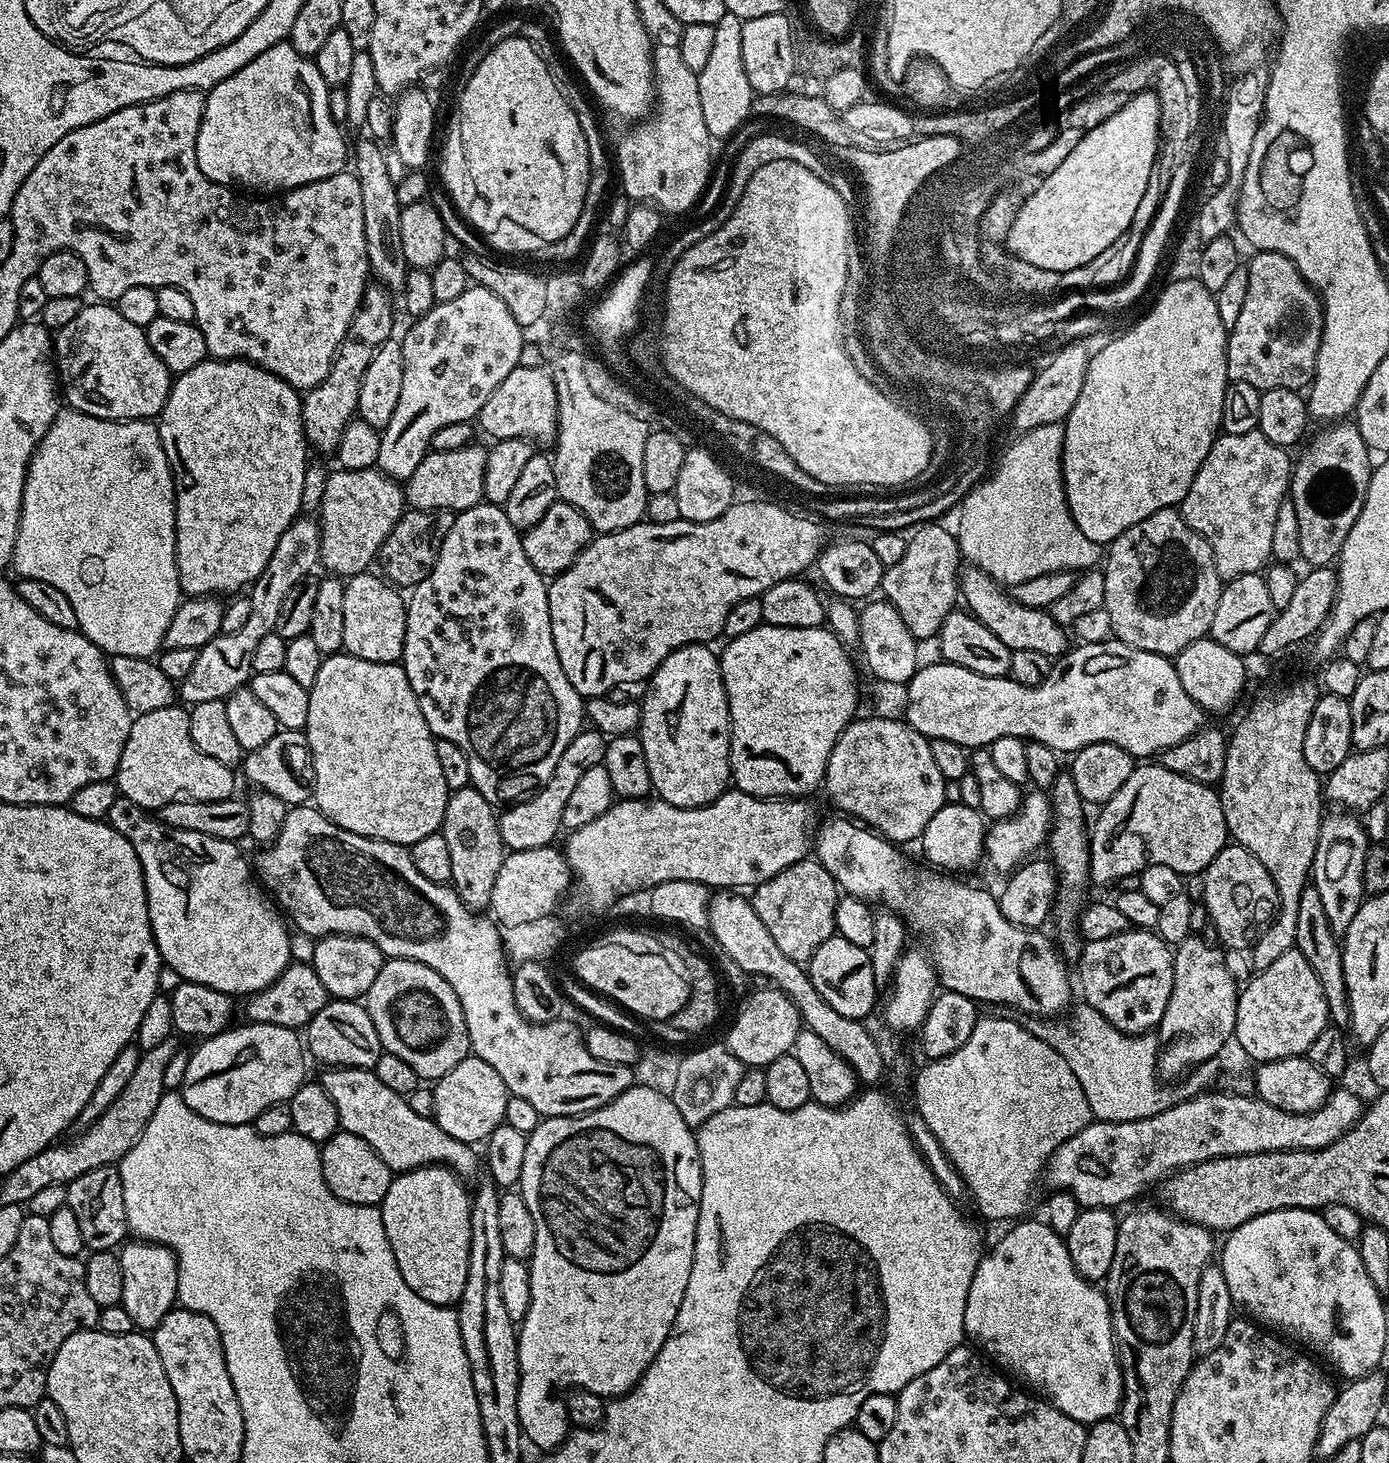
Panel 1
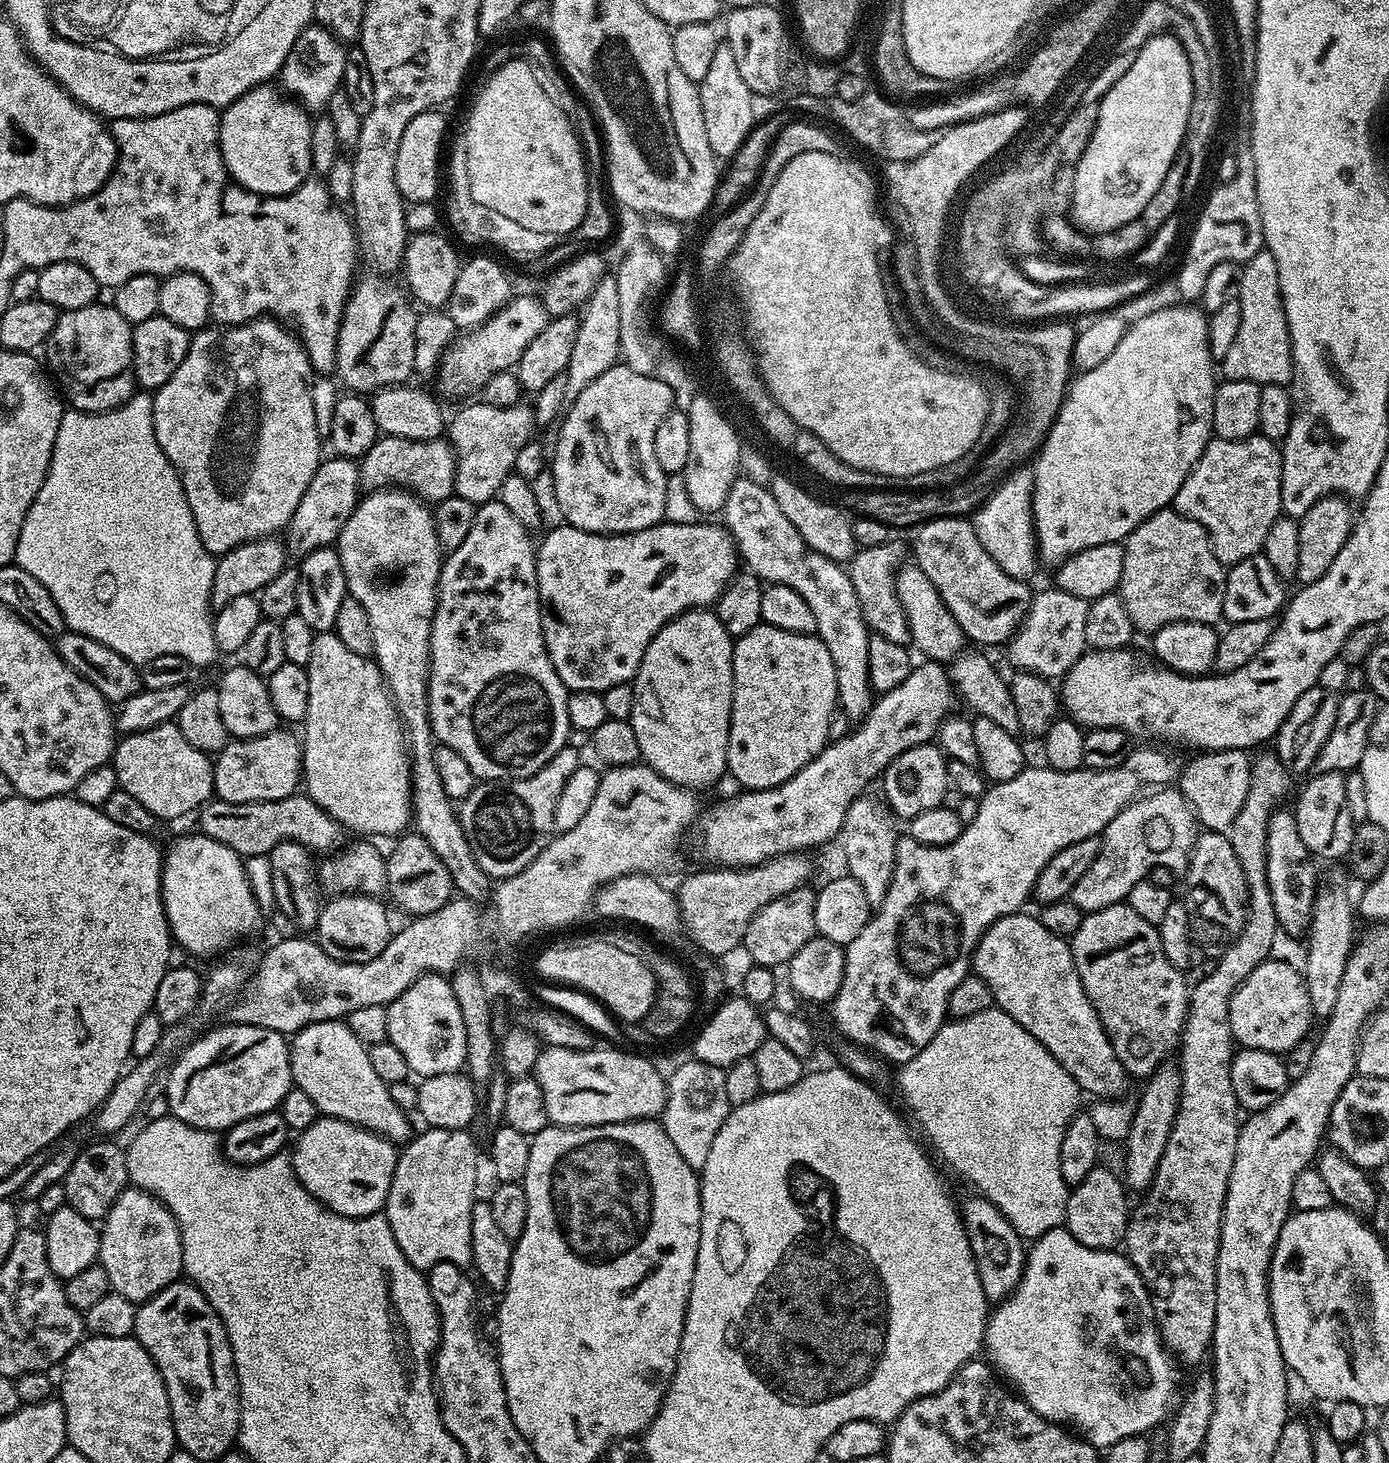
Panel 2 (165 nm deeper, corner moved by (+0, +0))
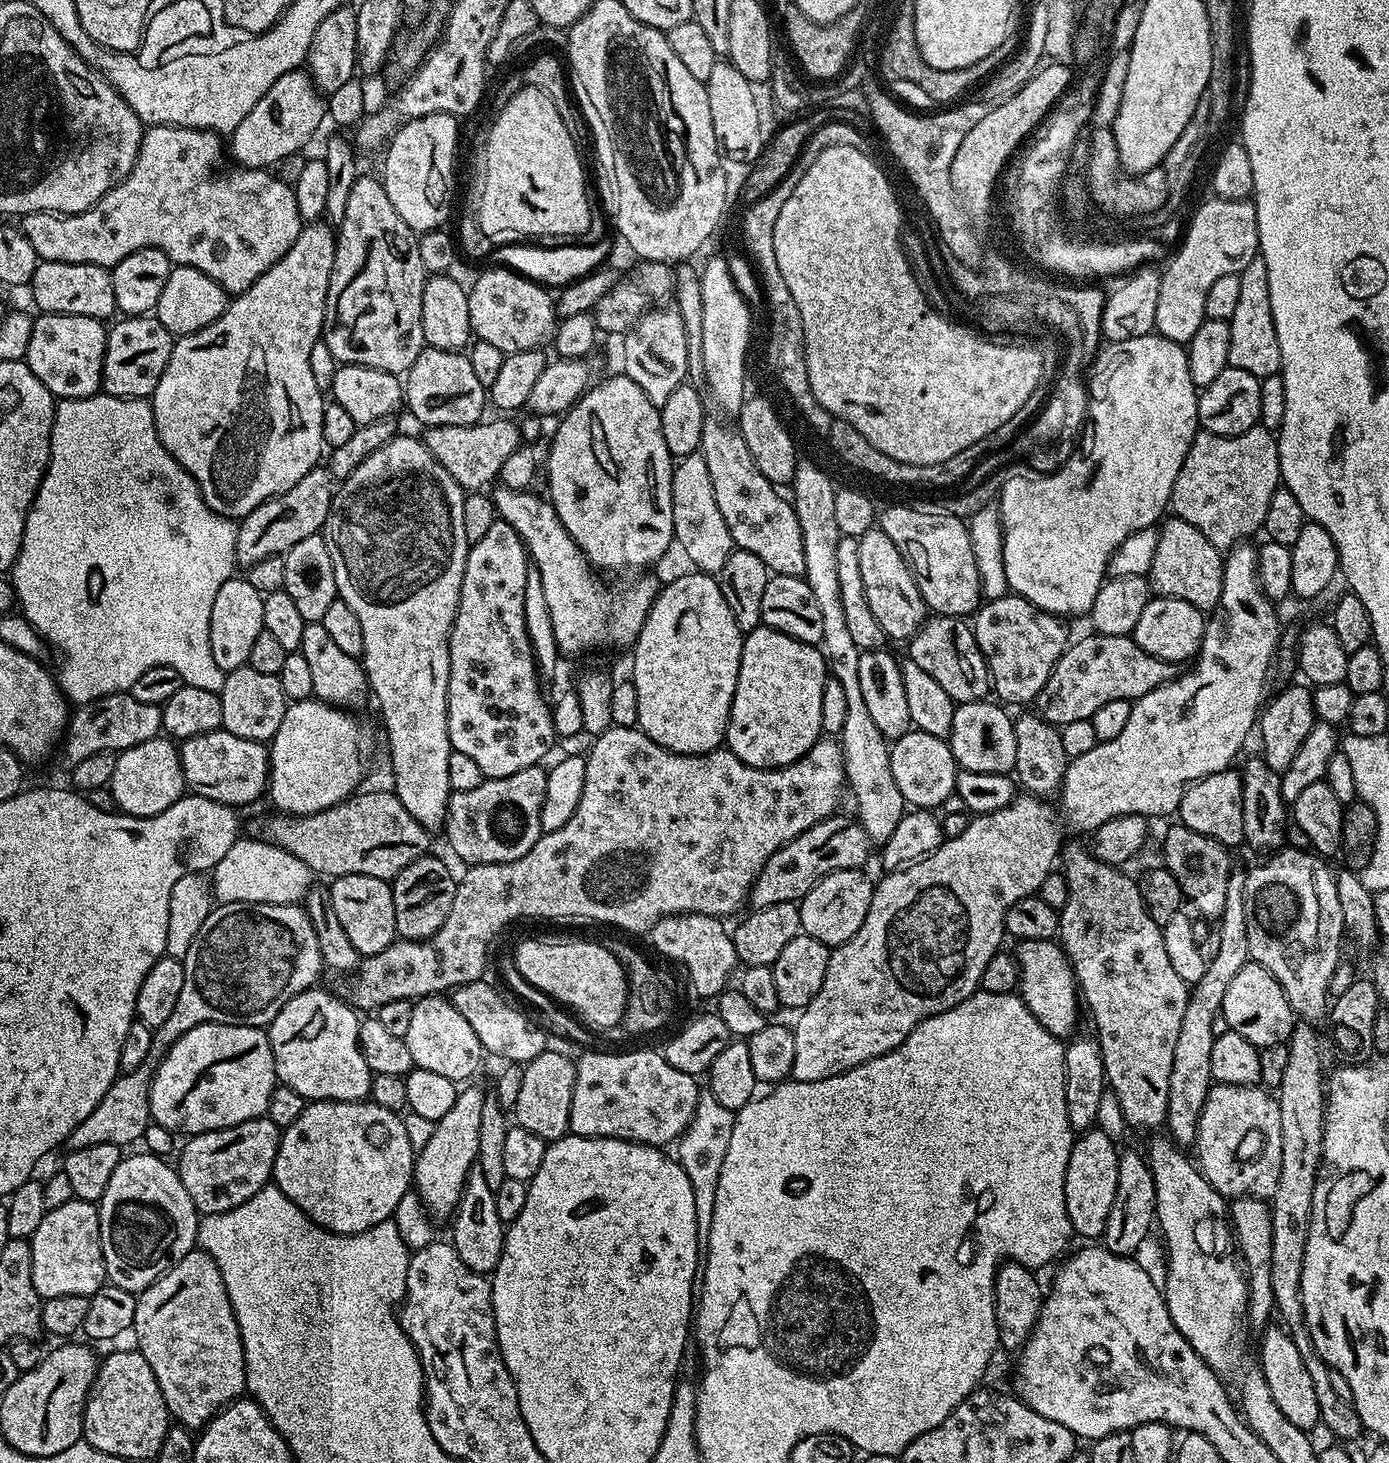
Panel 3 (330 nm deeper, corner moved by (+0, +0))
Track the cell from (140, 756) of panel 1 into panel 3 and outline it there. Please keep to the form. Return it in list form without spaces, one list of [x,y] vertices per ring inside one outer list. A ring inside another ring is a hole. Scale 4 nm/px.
[[[163,735],[155,736],[154,739],[142,742],[138,746],[130,746],[125,752],[119,753],[116,757],[116,765],[114,766],[110,787],[116,808],[123,815],[157,816],[162,814],[162,810],[174,806],[174,802],[178,802],[186,792],[179,747],[171,739],[165,738]]]

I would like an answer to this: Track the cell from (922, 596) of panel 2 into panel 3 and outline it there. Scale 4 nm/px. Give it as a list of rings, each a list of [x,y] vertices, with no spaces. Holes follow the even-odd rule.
[[[878,526],[866,530],[866,534],[858,537],[858,570],[862,570],[862,586],[866,594],[866,602],[870,606],[870,614],[882,626],[885,637],[889,641],[907,642],[919,632],[930,609],[925,606],[922,594],[918,590],[916,580],[912,577],[904,556],[890,542],[890,537]]]

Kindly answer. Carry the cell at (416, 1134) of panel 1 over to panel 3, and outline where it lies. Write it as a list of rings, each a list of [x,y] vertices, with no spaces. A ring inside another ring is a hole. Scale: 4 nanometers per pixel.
[[[320,986],[307,988],[306,991],[290,998],[290,1002],[286,1002],[286,1006],[282,1006],[282,1010],[278,1010],[271,1024],[267,1025],[270,1050],[274,1054],[276,1079],[279,1083],[290,1086],[290,1090],[298,1090],[298,1094],[302,1094],[305,1101],[362,1100],[367,1097],[372,1085],[374,1073],[366,1066],[366,1058],[358,1042],[361,1017],[351,1003],[341,1000],[323,992]]]

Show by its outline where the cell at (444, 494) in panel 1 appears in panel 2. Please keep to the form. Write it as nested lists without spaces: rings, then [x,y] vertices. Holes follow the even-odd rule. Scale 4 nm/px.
[[[483,402],[468,404],[456,417],[451,417],[446,428],[446,436],[450,441],[456,457],[456,473],[452,478],[452,487],[455,495],[466,498],[474,505],[487,504],[499,493],[502,482],[505,478],[513,475],[515,459],[518,452],[533,439],[532,428],[534,429],[534,412],[527,403],[521,402],[509,408],[490,406]]]

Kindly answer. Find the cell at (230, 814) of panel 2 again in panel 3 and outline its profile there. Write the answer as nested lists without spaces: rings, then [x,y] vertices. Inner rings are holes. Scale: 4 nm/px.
[[[357,791],[340,804],[335,804],[309,816],[272,814],[269,820],[261,822],[260,832],[258,832],[259,839],[288,851],[299,861],[304,862],[317,877],[335,878],[350,874],[366,874],[370,878],[391,882],[399,872],[406,870],[406,866],[410,866],[410,862],[414,862],[420,856],[429,855],[430,848],[428,846],[432,838],[418,822],[418,818],[414,818],[414,814],[410,814],[410,810],[406,810],[406,806],[402,806],[395,791],[364,791]]]

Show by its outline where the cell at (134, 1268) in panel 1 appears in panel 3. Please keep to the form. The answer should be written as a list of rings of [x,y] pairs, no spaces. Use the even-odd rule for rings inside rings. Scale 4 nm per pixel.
[[[140,1150],[133,1156],[125,1155],[110,1177],[106,1194],[102,1194],[98,1201],[100,1241],[107,1283],[133,1294],[149,1288],[160,1275],[197,1247],[196,1231],[200,1228],[201,1217],[194,1202],[190,1202],[190,1194],[186,1194],[186,1186],[182,1186],[179,1171],[173,1165],[171,1168],[168,1162],[165,1157],[153,1155],[147,1150]]]

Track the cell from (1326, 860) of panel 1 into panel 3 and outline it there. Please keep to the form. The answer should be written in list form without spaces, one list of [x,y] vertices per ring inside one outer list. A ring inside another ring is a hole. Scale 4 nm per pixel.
[[[1300,1022],[1292,1029],[1291,1036],[1286,1043],[1290,1050],[1290,1058],[1286,1062],[1286,1070],[1282,1073],[1282,1082],[1278,1089],[1280,1113],[1282,1114],[1282,1170],[1278,1180],[1278,1190],[1270,1198],[1272,1209],[1272,1262],[1270,1264],[1270,1286],[1274,1289],[1274,1312],[1279,1323],[1283,1325],[1294,1346],[1298,1346],[1298,1354],[1302,1354],[1302,1362],[1314,1382],[1314,1395],[1318,1398],[1318,1410],[1321,1425],[1327,1427],[1335,1436],[1335,1439],[1346,1442],[1357,1441],[1364,1427],[1354,1404],[1338,1398],[1330,1383],[1330,1368],[1328,1363],[1321,1358],[1318,1350],[1314,1350],[1314,1342],[1310,1338],[1310,1330],[1306,1326],[1304,1307],[1302,1306],[1302,1266],[1306,1258],[1306,1242],[1310,1234],[1310,1222],[1312,1221],[1312,1203],[1314,1202],[1314,1190],[1316,1178],[1320,1174],[1320,1165],[1324,1159],[1324,1101],[1326,1099],[1326,1071],[1324,1072],[1324,1060],[1320,1057],[1320,1040],[1311,1023]]]

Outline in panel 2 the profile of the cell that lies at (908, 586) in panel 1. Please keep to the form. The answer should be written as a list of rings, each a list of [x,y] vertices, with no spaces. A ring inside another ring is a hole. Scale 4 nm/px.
[[[895,542],[860,548],[847,565],[847,570],[850,582],[854,582],[854,594],[858,594],[858,606],[862,608],[864,621],[868,623],[869,629],[877,636],[890,638],[890,642],[908,646],[912,642],[910,626],[896,593],[896,573],[905,559],[903,556],[903,546]]]

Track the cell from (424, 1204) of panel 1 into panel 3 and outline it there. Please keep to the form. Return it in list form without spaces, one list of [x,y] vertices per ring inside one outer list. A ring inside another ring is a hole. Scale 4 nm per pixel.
[[[464,1086],[457,1091],[454,1106],[450,1106],[450,1110],[446,1114],[442,1114],[440,1120],[435,1121],[429,1142],[414,1156],[412,1165],[414,1192],[419,1196],[428,1215],[437,1221],[439,1221],[438,1219],[447,1221],[455,1213],[464,1189],[464,1182],[468,1177],[468,1171],[474,1167],[478,1154],[478,1129],[482,1123],[482,1106],[486,1092],[485,1089],[468,1087],[472,1086]]]

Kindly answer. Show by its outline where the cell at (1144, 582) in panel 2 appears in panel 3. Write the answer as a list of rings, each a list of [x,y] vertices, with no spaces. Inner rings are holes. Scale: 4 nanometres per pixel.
[[[1179,518],[1171,519],[1165,519],[1159,525],[1160,541],[1148,571],[1148,583],[1155,595],[1182,598],[1182,602],[1190,602],[1190,606],[1211,610],[1222,594],[1224,556],[1221,549],[1216,548],[1198,526],[1190,526],[1190,522]]]

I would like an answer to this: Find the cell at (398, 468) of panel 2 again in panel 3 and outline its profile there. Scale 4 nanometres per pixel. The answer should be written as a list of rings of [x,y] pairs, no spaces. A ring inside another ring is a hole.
[[[512,418],[500,419],[504,420],[485,419],[479,424],[466,426],[434,426],[423,433],[422,439],[430,454],[434,454],[437,462],[460,483],[461,488],[484,490],[499,477],[506,458],[522,446],[519,423]]]

